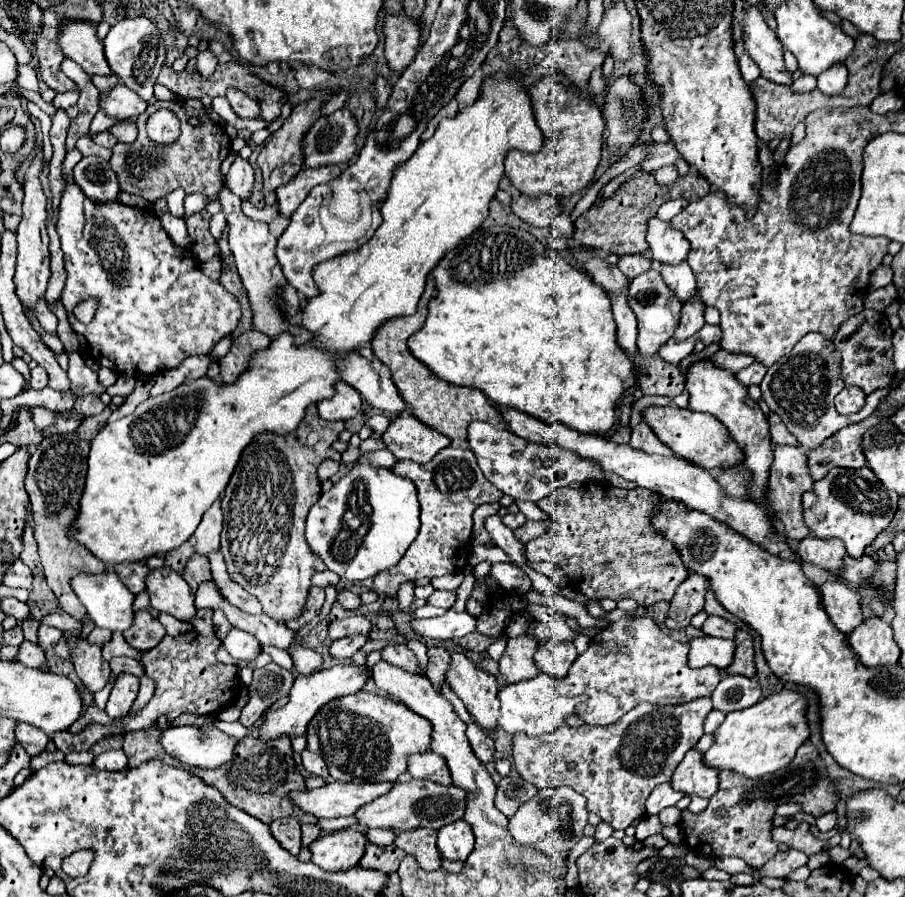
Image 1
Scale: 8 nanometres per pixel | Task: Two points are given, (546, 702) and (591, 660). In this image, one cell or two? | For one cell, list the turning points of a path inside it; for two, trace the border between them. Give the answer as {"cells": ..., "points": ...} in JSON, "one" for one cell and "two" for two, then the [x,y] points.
{"cells":"two","points":[[554,681],[555,694],[564,697],[586,697],[586,700],[583,703],[580,703],[578,707],[576,707],[575,713]]}

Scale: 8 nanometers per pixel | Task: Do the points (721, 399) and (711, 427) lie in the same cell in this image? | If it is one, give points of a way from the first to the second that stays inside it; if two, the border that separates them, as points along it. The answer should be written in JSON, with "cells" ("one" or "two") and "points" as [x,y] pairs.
{"cells":"two","points":[[688,409],[693,410],[693,412],[710,414],[717,418],[727,428],[731,438],[735,440],[737,446],[743,452]]}

